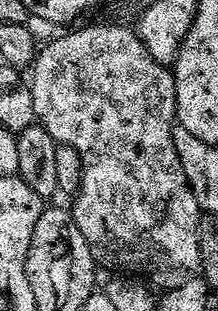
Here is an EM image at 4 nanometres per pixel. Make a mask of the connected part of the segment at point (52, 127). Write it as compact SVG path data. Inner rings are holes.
M99 22L96 24L96 26L83 26L80 28L80 30L71 30L68 32L68 34L63 34L60 36L60 38L53 39L52 42L48 44L48 46L40 45L35 55L35 60L29 67L29 73L31 73L29 87L32 94L33 112L35 113L34 121L42 125L44 129L47 130L49 136L53 138L56 143L65 146L72 146L72 148L74 148L75 151L79 153L79 159L83 165L81 168L81 180L79 181L78 191L73 198L75 203L70 203L69 209L71 211L71 218L77 224L77 228L81 228L81 236L85 236L85 244L89 244L89 252L93 256L95 263L102 267L102 269L104 266L104 268L107 270L115 270L111 272L118 272L123 276L134 276L136 279L142 280L144 283L150 284L152 287L159 286L158 289L160 291L172 290L173 288L177 288L177 284L185 284L185 280L196 277L197 271L199 269L199 228L201 225L201 219L199 219L199 217L201 217L201 211L199 205L197 204L197 200L193 196L193 192L189 188L187 177L181 168L181 160L177 156L177 150L175 148L173 127L176 125L177 119L175 117L175 77L172 74L172 71L168 69L164 63L153 60L153 58L149 56L143 41L139 39L138 33L136 33L132 27L130 30L129 27L118 26L118 24L115 22Z

